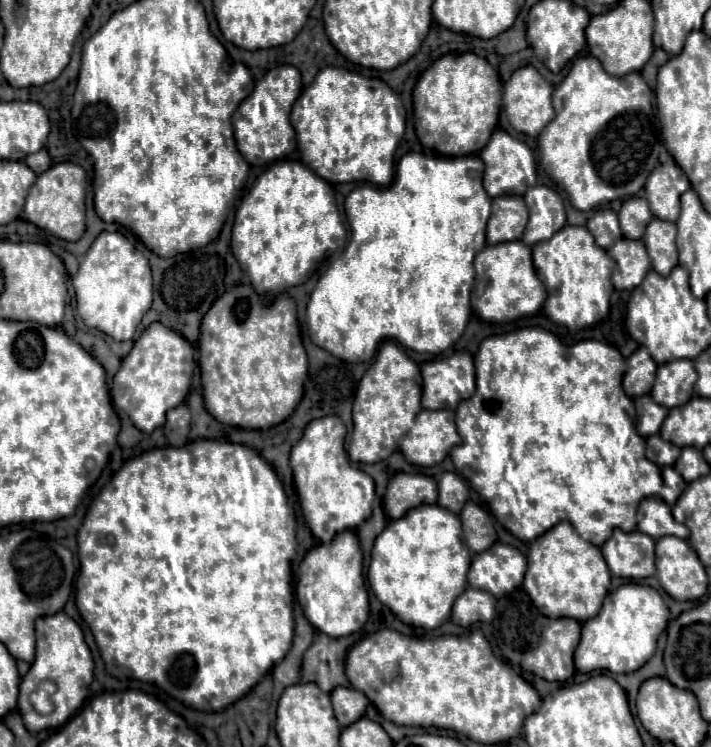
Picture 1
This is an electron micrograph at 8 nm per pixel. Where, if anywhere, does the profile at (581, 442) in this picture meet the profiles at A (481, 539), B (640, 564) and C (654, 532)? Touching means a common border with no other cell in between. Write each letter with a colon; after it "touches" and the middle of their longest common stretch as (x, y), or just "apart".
A: touches (490, 514)
B: touches (619, 529)
C: touches (638, 507)

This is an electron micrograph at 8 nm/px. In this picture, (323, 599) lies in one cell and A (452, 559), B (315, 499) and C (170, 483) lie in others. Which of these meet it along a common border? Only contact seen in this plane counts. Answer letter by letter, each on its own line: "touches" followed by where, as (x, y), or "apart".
A: touches (367, 584)
B: touches (336, 536)
C: touches (293, 587)

